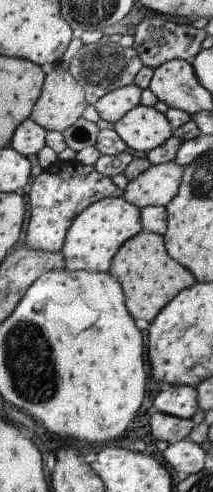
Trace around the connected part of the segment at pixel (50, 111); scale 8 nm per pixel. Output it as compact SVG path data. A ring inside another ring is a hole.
M49 69L46 86L31 118L47 131L63 132L81 119L87 108L82 84L67 70Z

